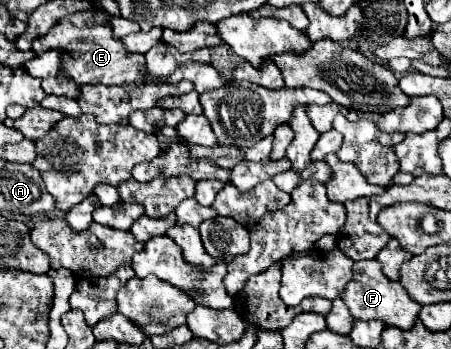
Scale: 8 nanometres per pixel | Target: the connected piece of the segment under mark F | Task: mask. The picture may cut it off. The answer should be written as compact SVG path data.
M361 260L353 264L353 280L345 286L341 300L349 308L351 316L357 320L381 320L387 326L399 328L399 330L411 330L417 322L421 306L413 300L409 300L405 288L401 288L399 282L393 282L385 278L381 272L381 266L377 266L377 260Z

